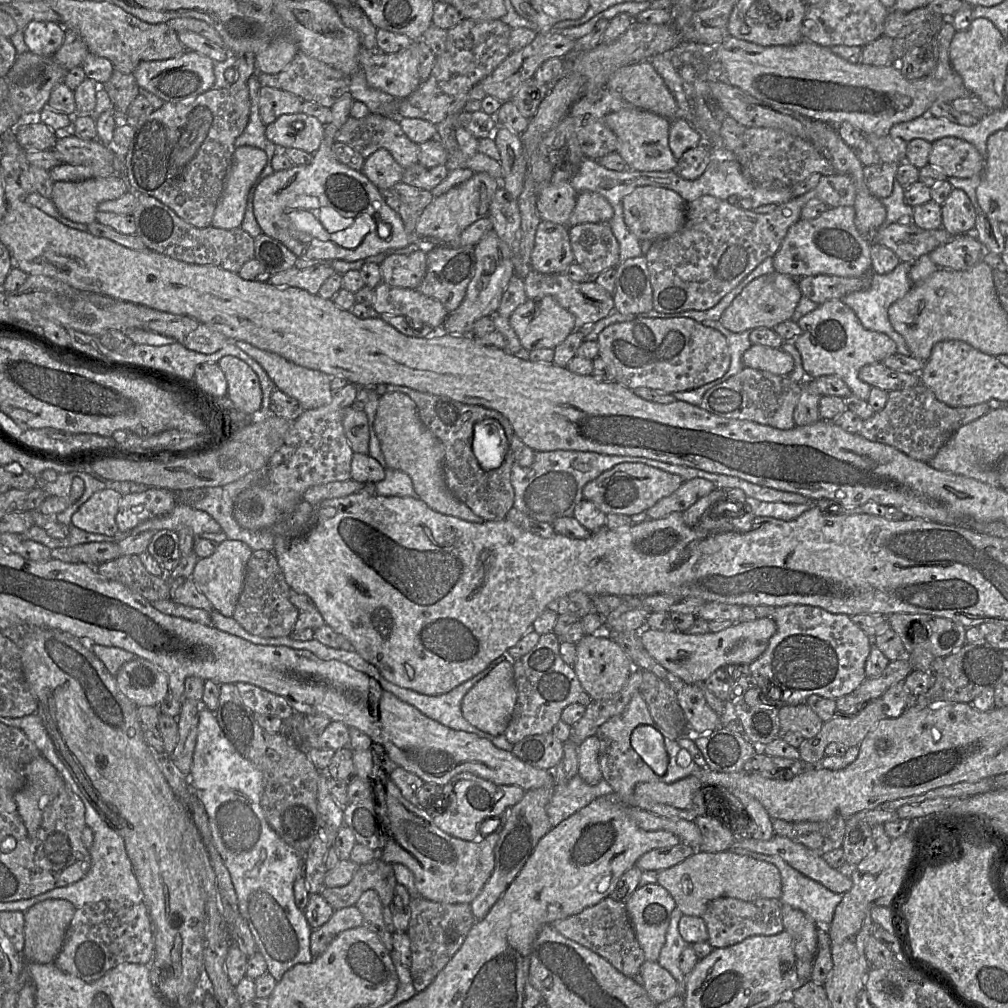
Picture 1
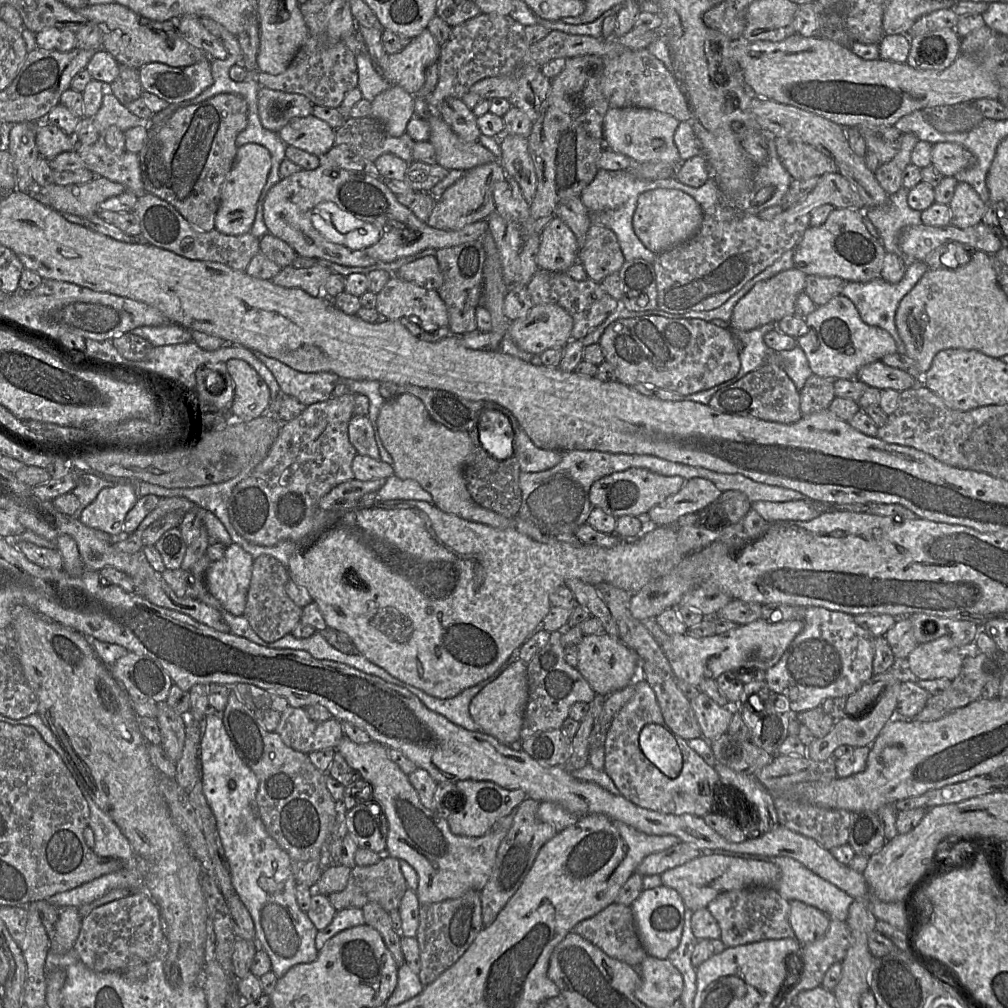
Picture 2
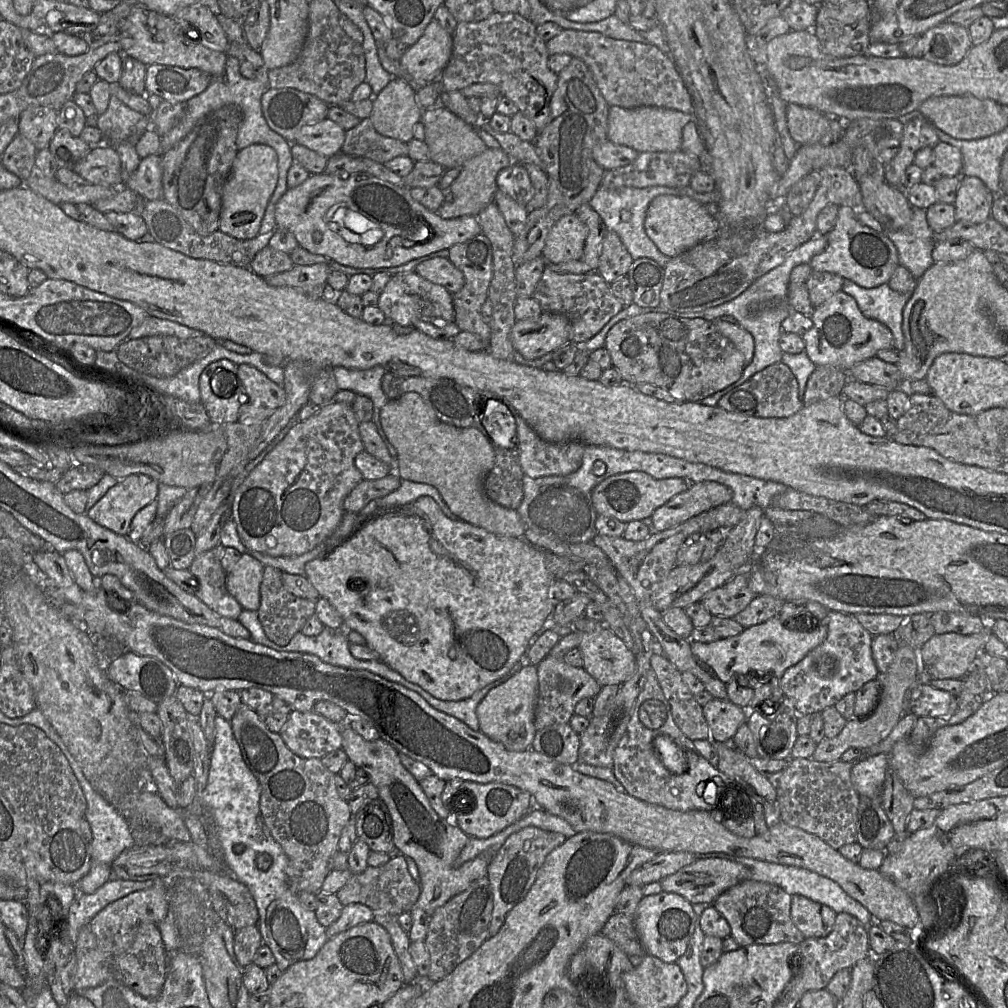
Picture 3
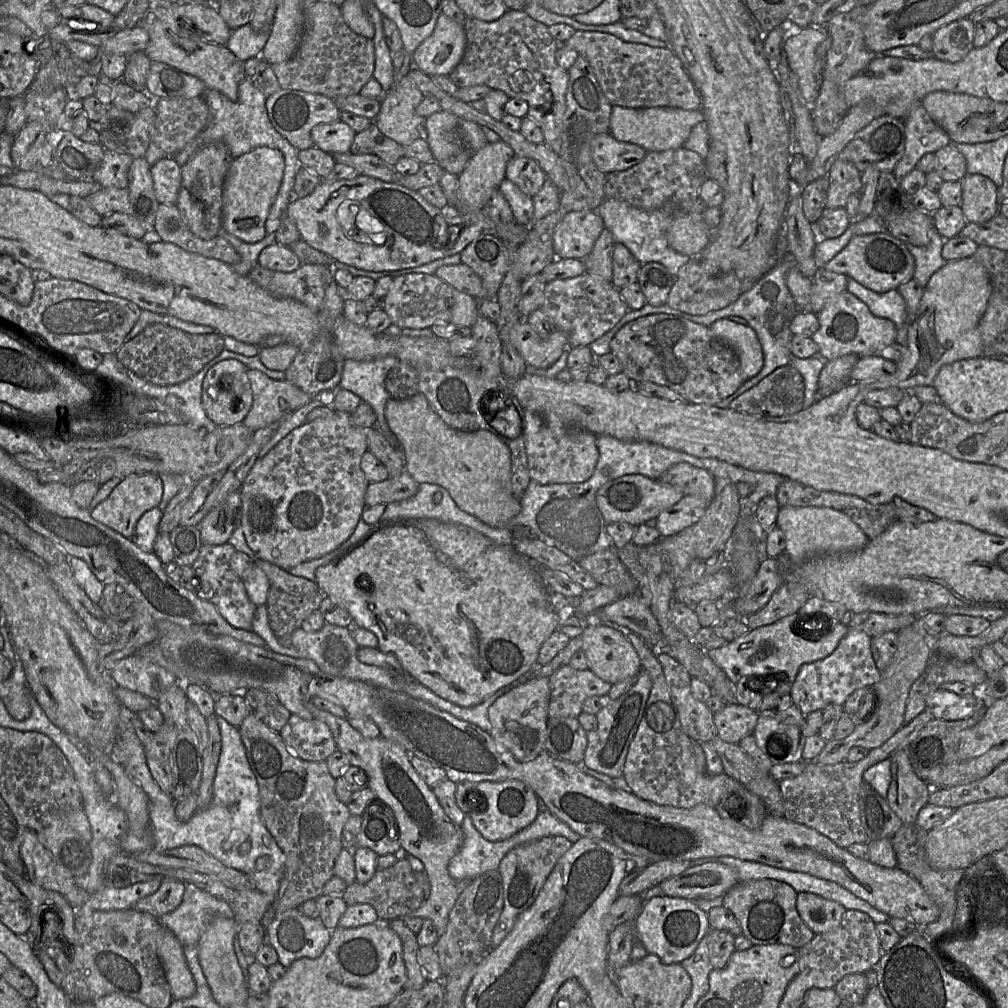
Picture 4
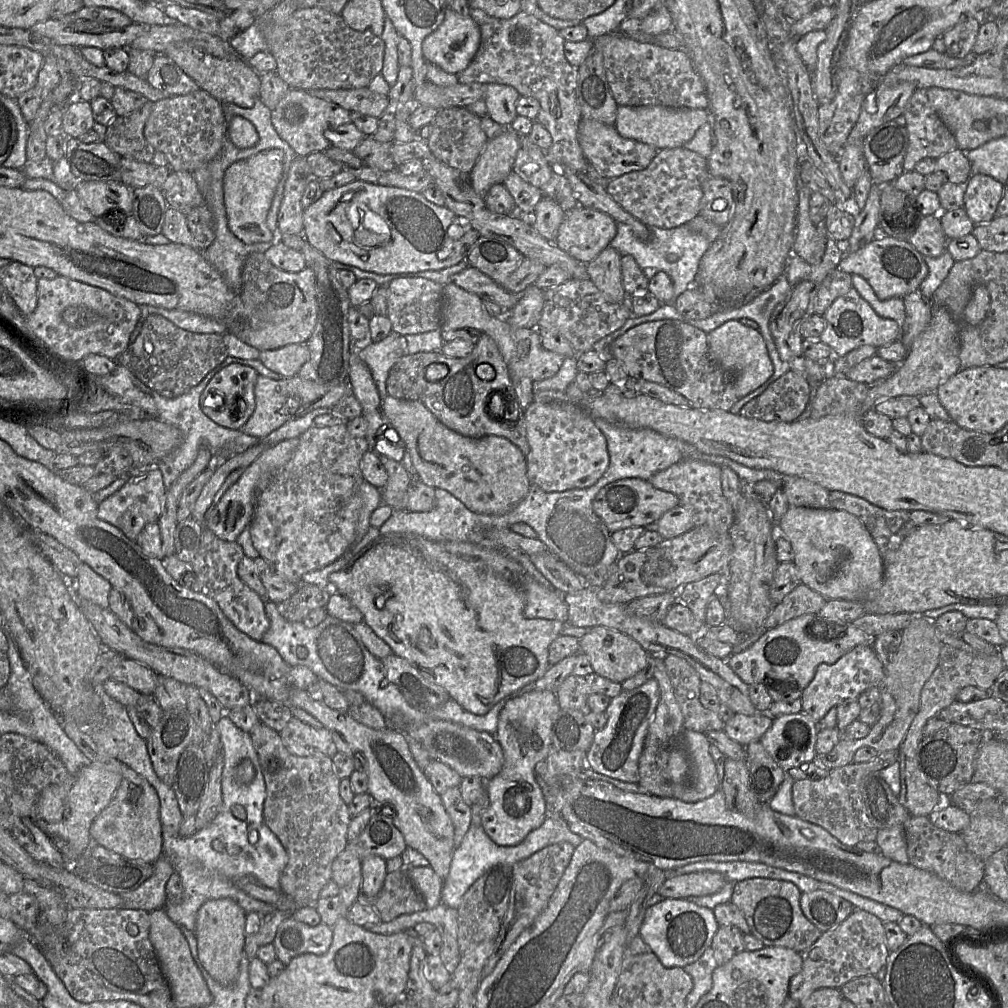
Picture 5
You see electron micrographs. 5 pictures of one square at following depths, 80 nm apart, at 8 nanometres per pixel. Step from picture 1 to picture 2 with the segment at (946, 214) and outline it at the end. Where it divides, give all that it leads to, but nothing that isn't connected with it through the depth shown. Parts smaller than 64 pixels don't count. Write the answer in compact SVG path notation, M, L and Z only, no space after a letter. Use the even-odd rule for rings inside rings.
M965 182L958 183L948 206L951 211L950 225L962 229L981 223L986 208L979 194Z

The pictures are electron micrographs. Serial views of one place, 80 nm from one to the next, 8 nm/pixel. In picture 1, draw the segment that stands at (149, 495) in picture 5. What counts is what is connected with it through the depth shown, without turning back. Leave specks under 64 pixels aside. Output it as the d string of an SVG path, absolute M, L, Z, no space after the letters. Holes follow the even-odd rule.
M113 489L94 493L72 515L71 525L94 534L113 537L119 532L116 515L122 494Z

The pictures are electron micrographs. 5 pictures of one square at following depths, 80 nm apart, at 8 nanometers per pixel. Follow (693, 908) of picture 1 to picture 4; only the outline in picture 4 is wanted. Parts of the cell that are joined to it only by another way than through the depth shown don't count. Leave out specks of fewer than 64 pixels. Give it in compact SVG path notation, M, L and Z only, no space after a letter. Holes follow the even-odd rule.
M708 862L684 870L660 883L665 896L691 901L723 897L739 882L735 869L718 862Z

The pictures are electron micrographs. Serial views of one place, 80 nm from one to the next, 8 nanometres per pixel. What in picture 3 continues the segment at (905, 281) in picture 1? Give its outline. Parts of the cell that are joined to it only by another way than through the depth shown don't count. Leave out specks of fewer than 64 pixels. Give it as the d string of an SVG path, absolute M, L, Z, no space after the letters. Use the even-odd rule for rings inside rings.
M844 279L842 291L855 299L866 318L877 320L891 330L895 350L904 349L903 309L912 294L894 291L888 284L864 288L848 279Z

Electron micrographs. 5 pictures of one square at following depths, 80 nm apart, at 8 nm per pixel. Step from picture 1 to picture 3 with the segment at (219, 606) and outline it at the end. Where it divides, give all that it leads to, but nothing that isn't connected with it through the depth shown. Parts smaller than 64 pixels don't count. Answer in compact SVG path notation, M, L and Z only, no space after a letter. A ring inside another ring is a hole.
M247 553L241 557L226 575L226 589L243 610L255 610L260 606L260 585L264 564Z

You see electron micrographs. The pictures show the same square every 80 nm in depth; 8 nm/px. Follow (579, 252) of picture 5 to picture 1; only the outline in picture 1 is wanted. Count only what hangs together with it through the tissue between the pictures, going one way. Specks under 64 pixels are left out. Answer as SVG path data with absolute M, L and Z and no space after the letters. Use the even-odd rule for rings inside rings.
M539 223L530 256L530 269L544 274L565 273L574 263L568 230L569 227L564 224Z

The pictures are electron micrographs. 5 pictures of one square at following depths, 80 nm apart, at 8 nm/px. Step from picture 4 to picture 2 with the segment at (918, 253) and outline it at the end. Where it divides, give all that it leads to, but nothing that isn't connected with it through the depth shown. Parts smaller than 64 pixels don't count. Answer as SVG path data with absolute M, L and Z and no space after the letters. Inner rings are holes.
M902 186L889 196L885 205L866 210L866 216L876 227L886 251L896 254L906 266L914 261L906 257L899 247L900 231L907 226L922 224L921 211L912 209L907 203L908 191Z

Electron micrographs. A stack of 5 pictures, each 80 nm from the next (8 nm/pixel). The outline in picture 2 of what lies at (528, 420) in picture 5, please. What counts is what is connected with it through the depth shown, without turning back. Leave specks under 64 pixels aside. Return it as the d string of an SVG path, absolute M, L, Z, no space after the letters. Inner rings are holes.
M484 401L484 406L502 411L509 417L514 430L511 446L514 449L514 455L518 459L521 471L530 473L545 471L561 461L562 452L566 451L547 450L537 447L508 409L491 401Z

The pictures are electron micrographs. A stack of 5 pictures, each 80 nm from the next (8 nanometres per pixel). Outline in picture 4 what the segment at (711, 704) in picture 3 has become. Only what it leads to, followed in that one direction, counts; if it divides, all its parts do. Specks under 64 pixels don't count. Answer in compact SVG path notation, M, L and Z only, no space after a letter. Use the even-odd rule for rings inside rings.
M726 704L714 713L717 736L728 743L738 744L744 737L752 735L759 713L740 704Z

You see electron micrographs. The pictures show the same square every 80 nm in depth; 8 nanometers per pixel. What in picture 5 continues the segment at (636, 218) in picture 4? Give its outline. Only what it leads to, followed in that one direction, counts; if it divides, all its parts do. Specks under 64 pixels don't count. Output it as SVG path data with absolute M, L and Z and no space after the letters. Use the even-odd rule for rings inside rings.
M619 222L617 223L617 233L609 245L621 255L633 256L639 267L645 271L647 277L651 275L652 271L664 271L667 273L672 280L674 293L668 303L661 304L674 305L675 299L695 284L700 260L709 249L711 242L703 235L690 230L687 224L669 229L649 228L651 240L644 242L634 236L628 225Z

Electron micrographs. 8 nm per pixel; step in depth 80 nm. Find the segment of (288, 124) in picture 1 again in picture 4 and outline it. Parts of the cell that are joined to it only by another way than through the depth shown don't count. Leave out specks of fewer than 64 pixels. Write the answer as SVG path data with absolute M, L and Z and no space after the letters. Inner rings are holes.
M337 121L315 126L311 136L315 147L336 154L350 151L356 133L344 122Z

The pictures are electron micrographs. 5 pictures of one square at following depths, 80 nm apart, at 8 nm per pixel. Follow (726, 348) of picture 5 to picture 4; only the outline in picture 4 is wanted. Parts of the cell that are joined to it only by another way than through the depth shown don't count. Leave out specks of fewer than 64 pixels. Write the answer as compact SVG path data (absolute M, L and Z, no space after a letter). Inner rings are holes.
M728 318L715 321L710 328L718 339L736 351L740 360L743 382L761 371L764 364L763 349L754 329Z

